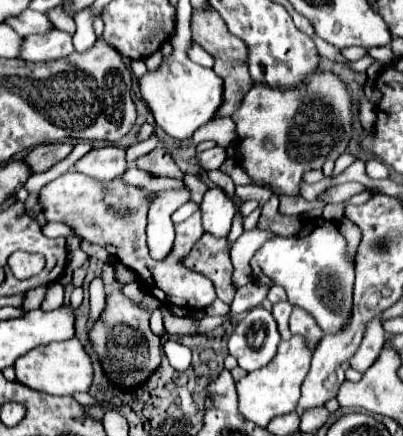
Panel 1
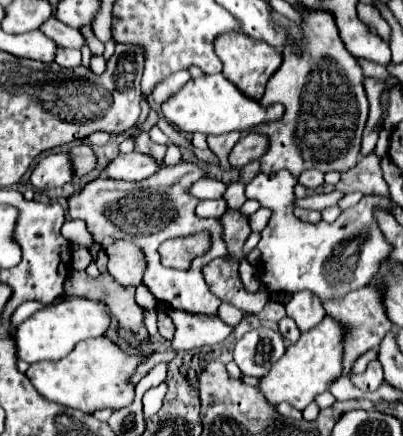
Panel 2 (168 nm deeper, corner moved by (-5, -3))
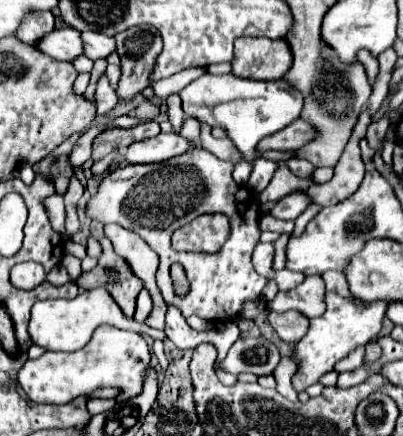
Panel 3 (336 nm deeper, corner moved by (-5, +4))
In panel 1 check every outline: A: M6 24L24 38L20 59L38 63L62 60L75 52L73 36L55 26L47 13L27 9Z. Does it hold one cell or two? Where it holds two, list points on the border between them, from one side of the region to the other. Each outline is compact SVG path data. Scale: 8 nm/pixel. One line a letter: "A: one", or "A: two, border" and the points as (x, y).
A: two, border (56, 27), (47, 32), (29, 35), (24, 38)

